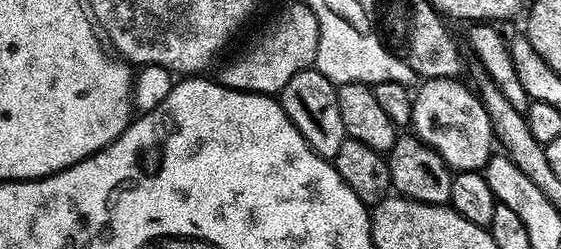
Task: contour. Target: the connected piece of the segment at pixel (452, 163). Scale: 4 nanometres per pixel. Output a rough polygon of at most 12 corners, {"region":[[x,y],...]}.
{"region":[[461,81],[415,91],[411,129],[453,171],[483,171],[491,117]]}

